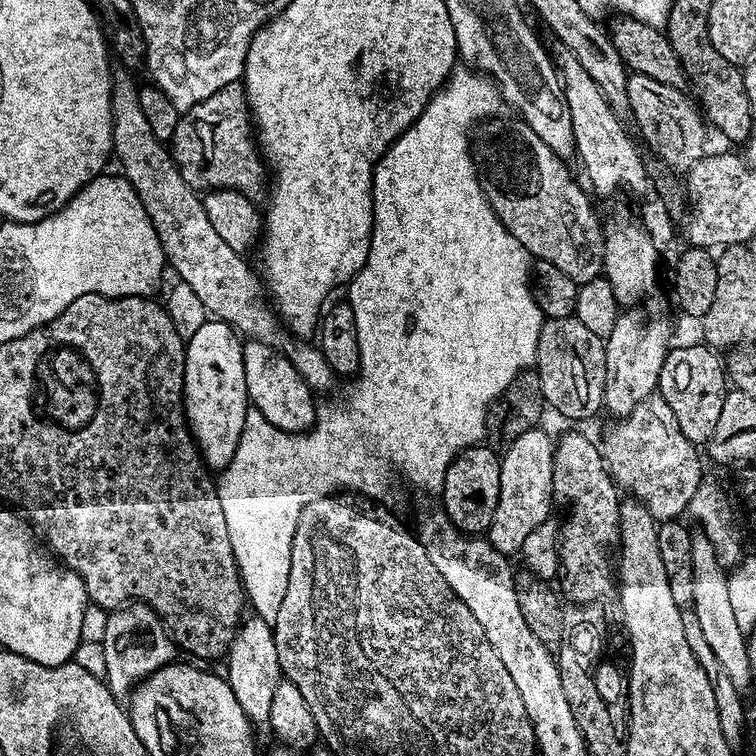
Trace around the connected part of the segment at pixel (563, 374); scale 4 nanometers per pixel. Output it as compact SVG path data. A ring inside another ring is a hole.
M575 315L545 319L538 334L538 350L534 365L542 386L545 405L568 420L588 420L604 407L606 386L606 354L604 340L578 322Z

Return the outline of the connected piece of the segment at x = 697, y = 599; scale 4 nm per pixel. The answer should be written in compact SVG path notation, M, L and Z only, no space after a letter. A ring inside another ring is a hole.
M702 534L692 537L692 565L694 566L694 598L690 610L698 618L702 635L714 650L714 655L718 658L726 678L730 678L730 682L734 682L736 688L747 689L747 684L754 680L748 658L748 637L745 629L740 628L737 619L734 618L728 585L729 573L725 565L721 564L716 548Z

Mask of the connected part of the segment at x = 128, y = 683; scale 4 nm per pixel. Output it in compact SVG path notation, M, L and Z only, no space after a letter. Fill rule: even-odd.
M133 602L109 611L104 624L102 643L106 650L106 674L104 680L117 698L128 698L133 688L150 674L177 659L178 649L164 621L149 604Z

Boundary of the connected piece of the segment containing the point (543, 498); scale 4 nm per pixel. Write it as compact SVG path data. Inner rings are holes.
M543 427L531 428L522 438L514 441L510 447L503 449L500 469L502 470L502 482L498 494L498 510L494 510L494 522L486 533L488 543L494 546L494 550L505 554L519 553L520 547L526 542L526 538L538 526L549 523L548 516L554 509L552 499L552 459L554 458L554 440L543 432Z

